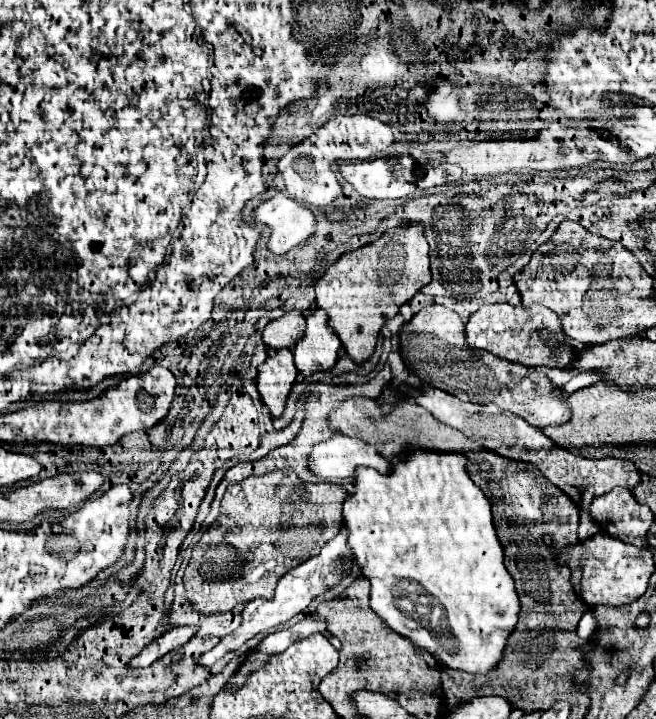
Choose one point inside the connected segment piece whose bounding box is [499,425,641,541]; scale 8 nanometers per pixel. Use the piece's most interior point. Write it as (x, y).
(582, 479)

